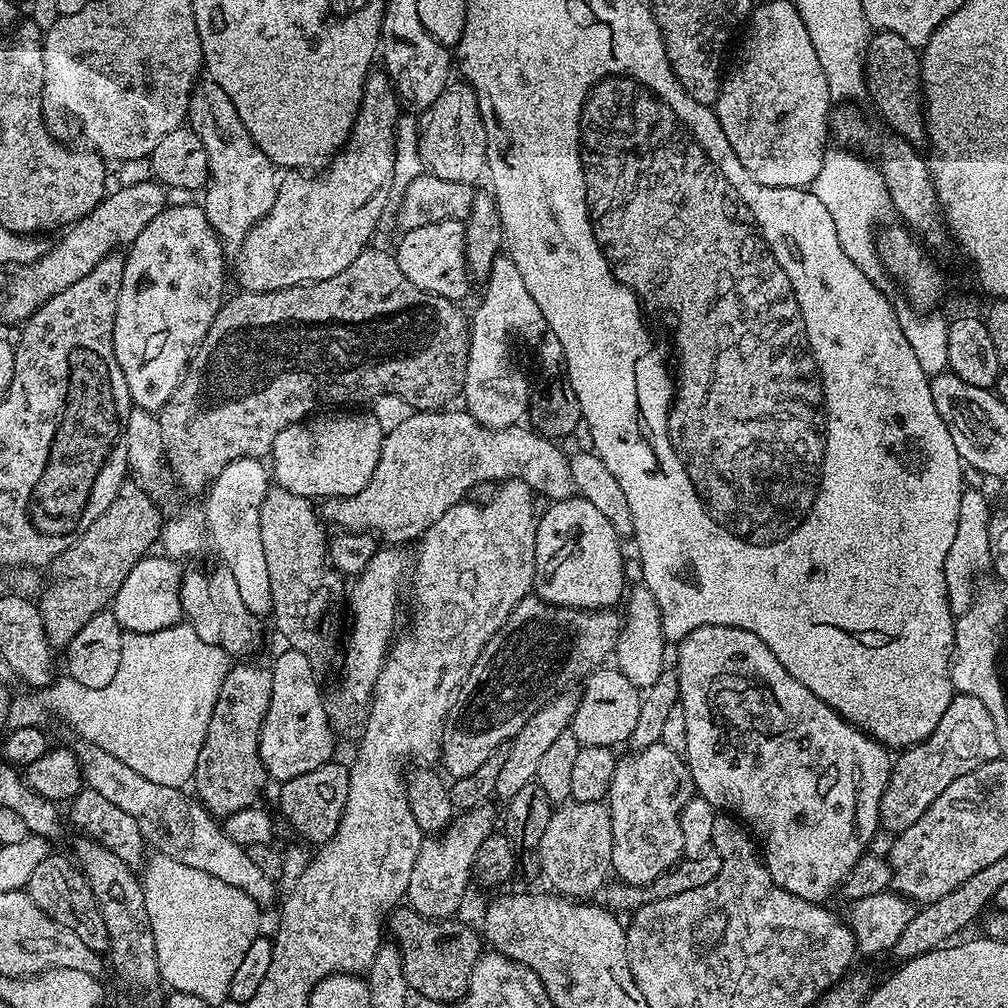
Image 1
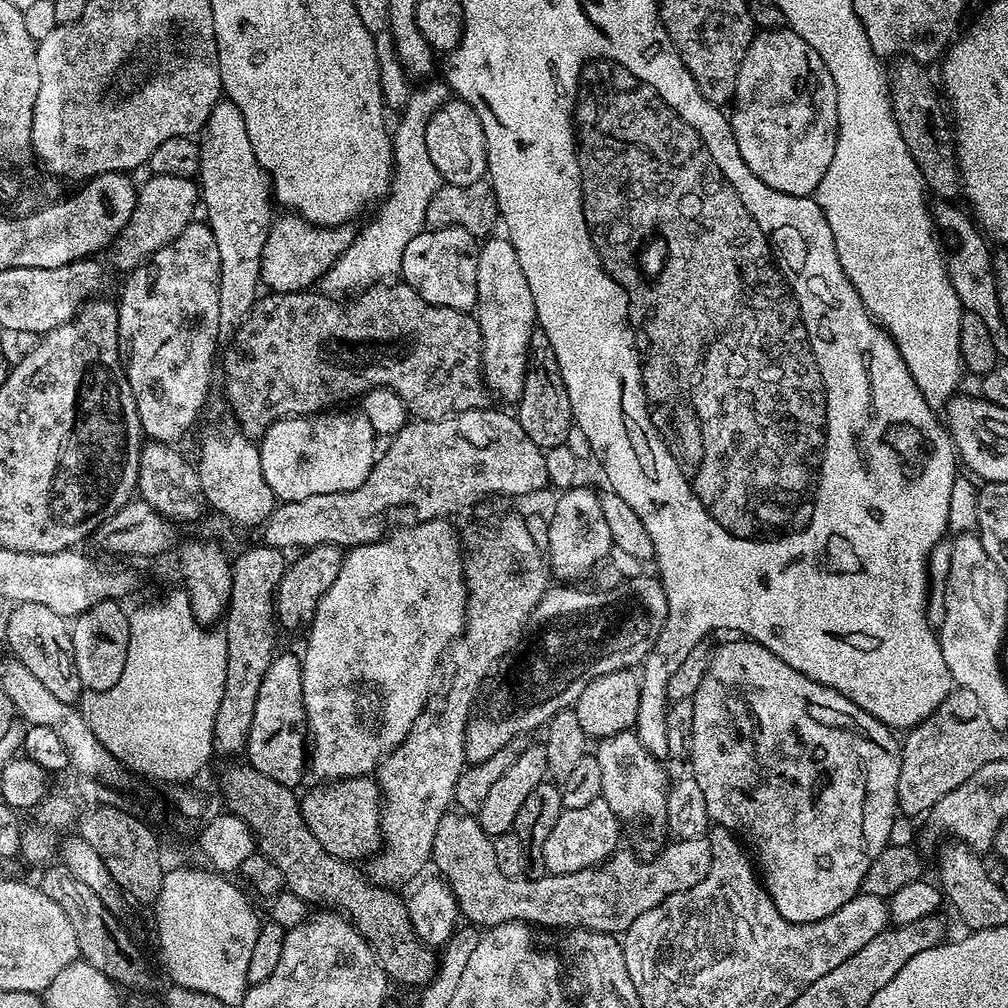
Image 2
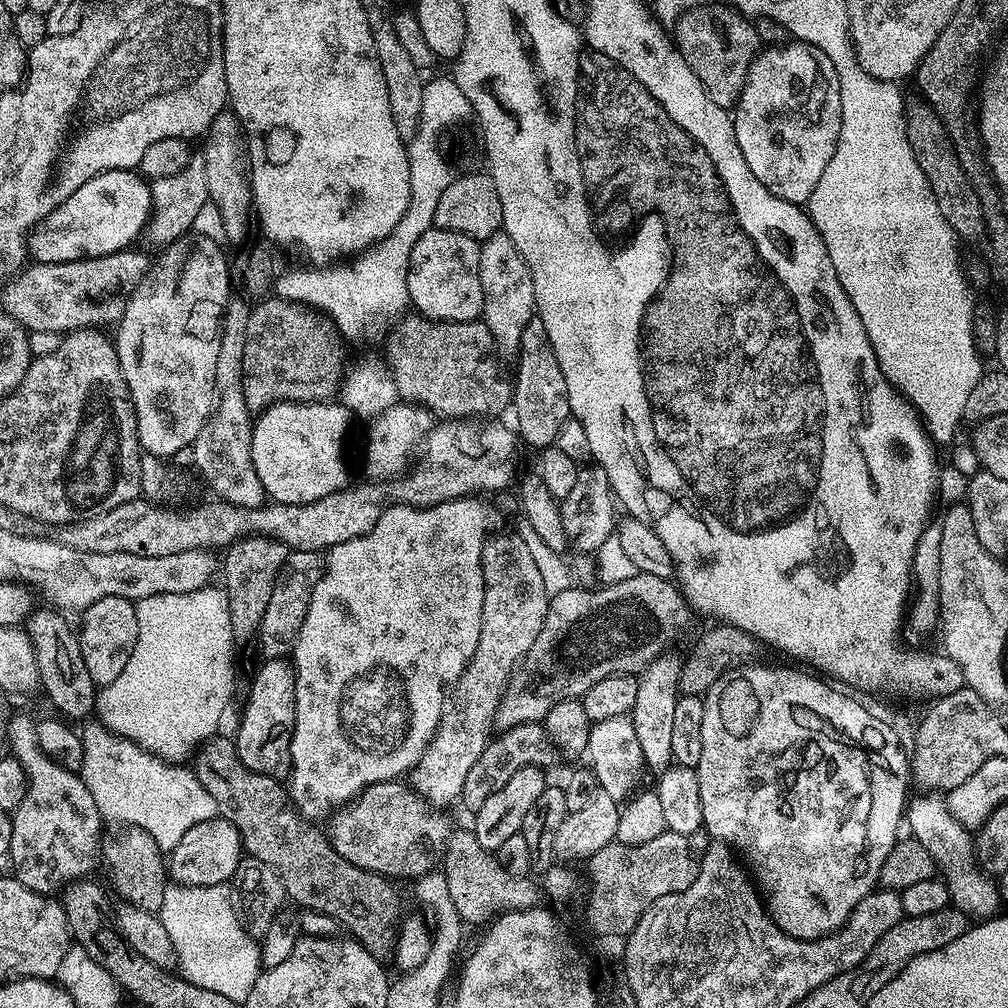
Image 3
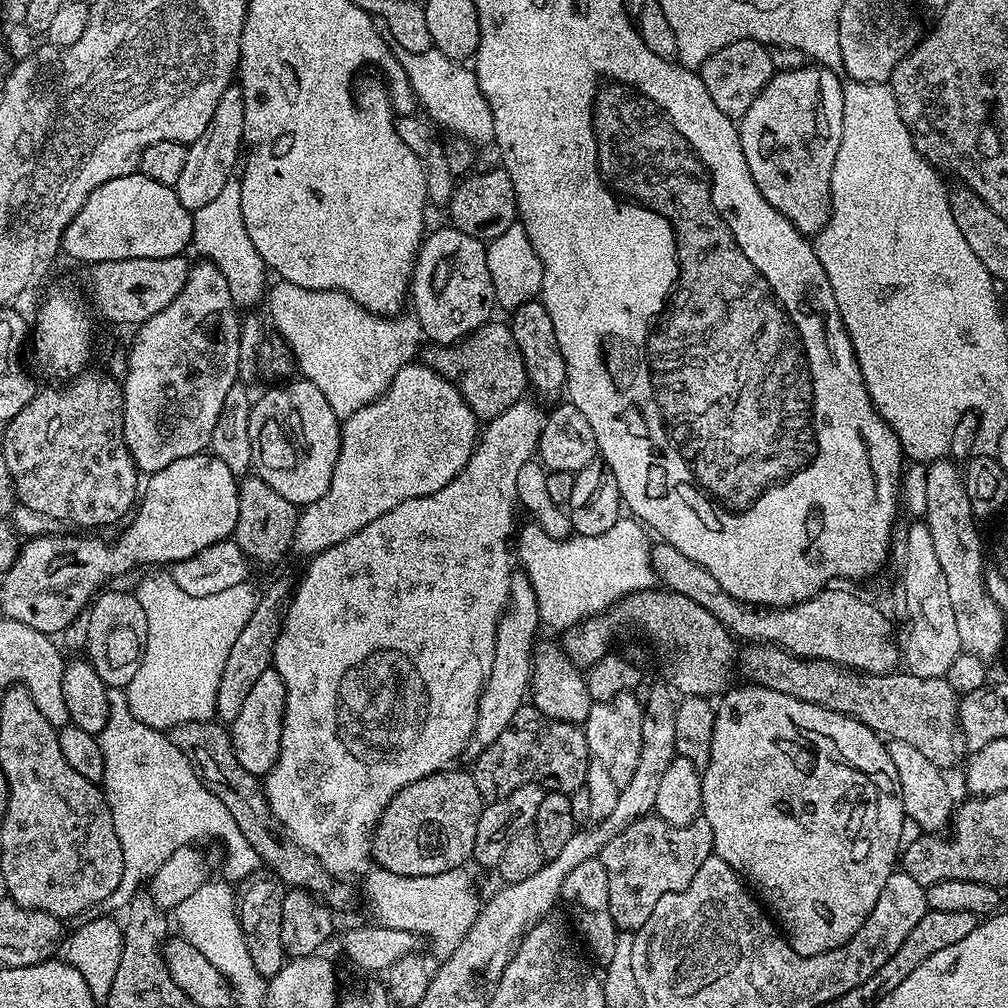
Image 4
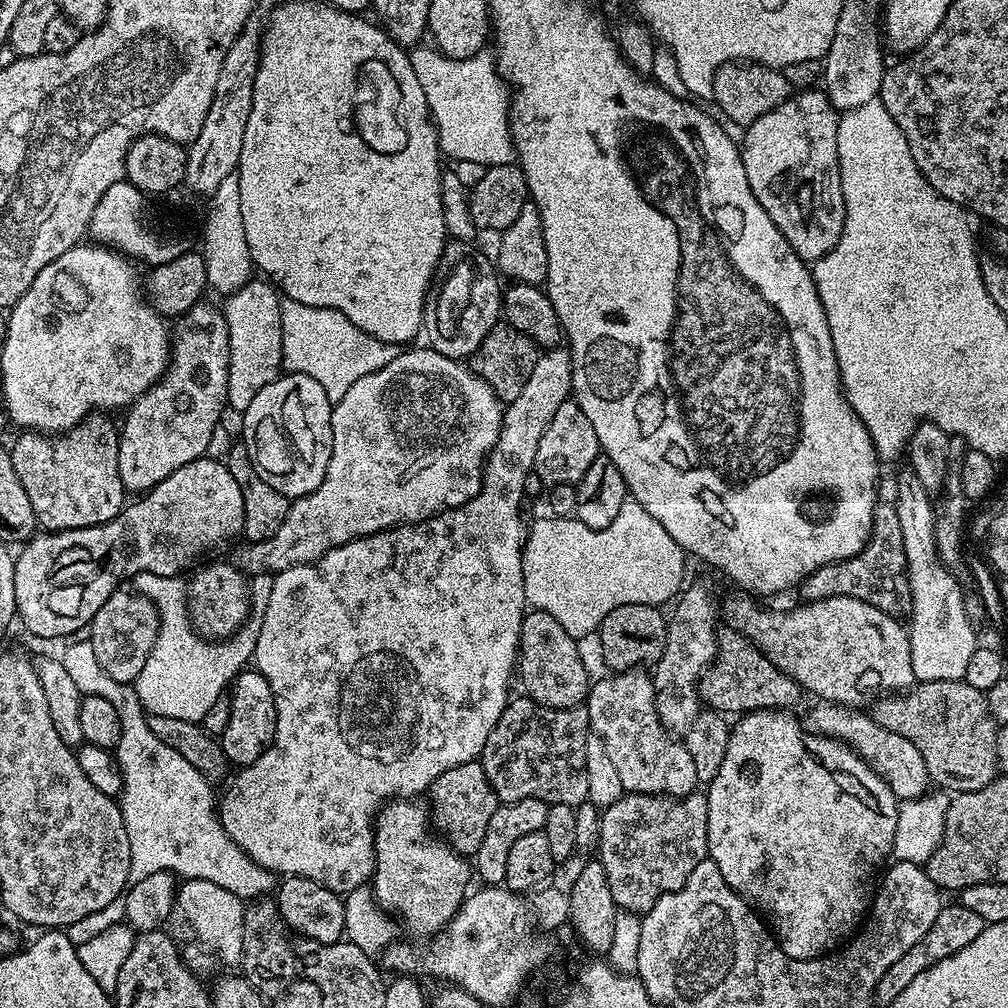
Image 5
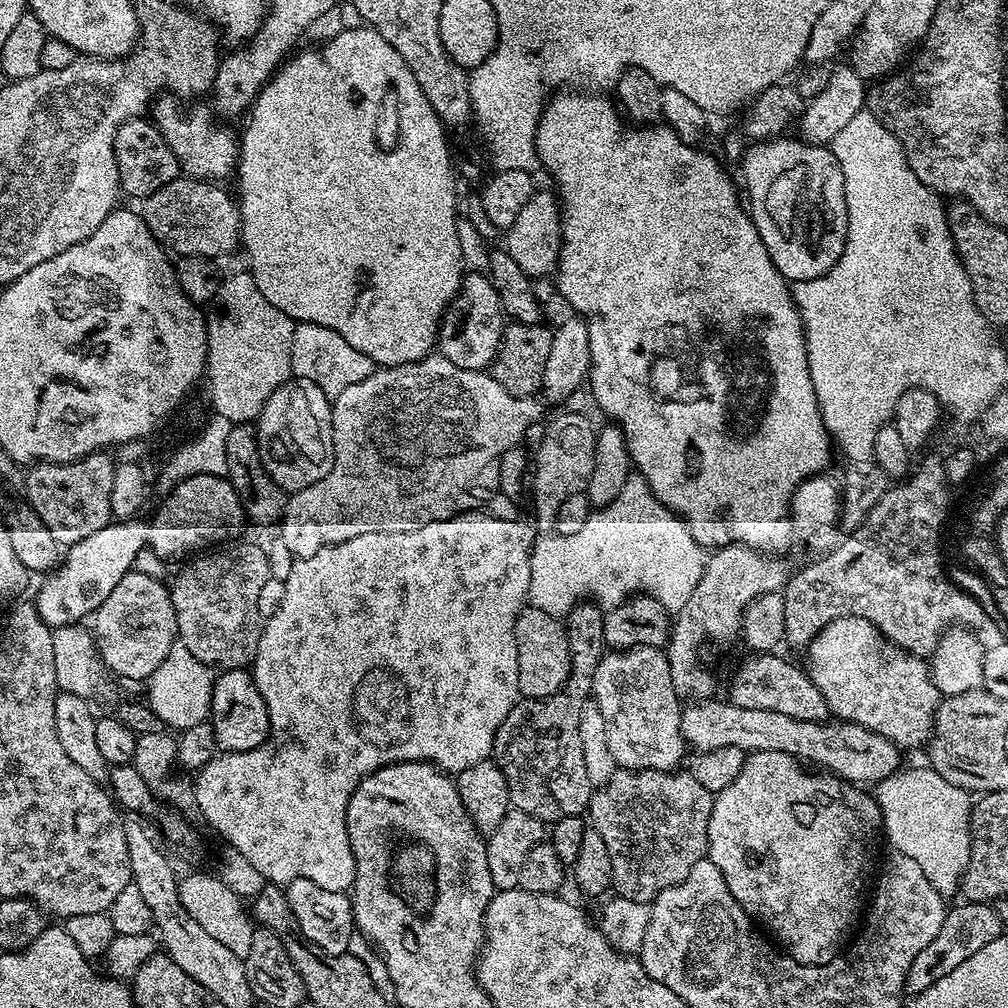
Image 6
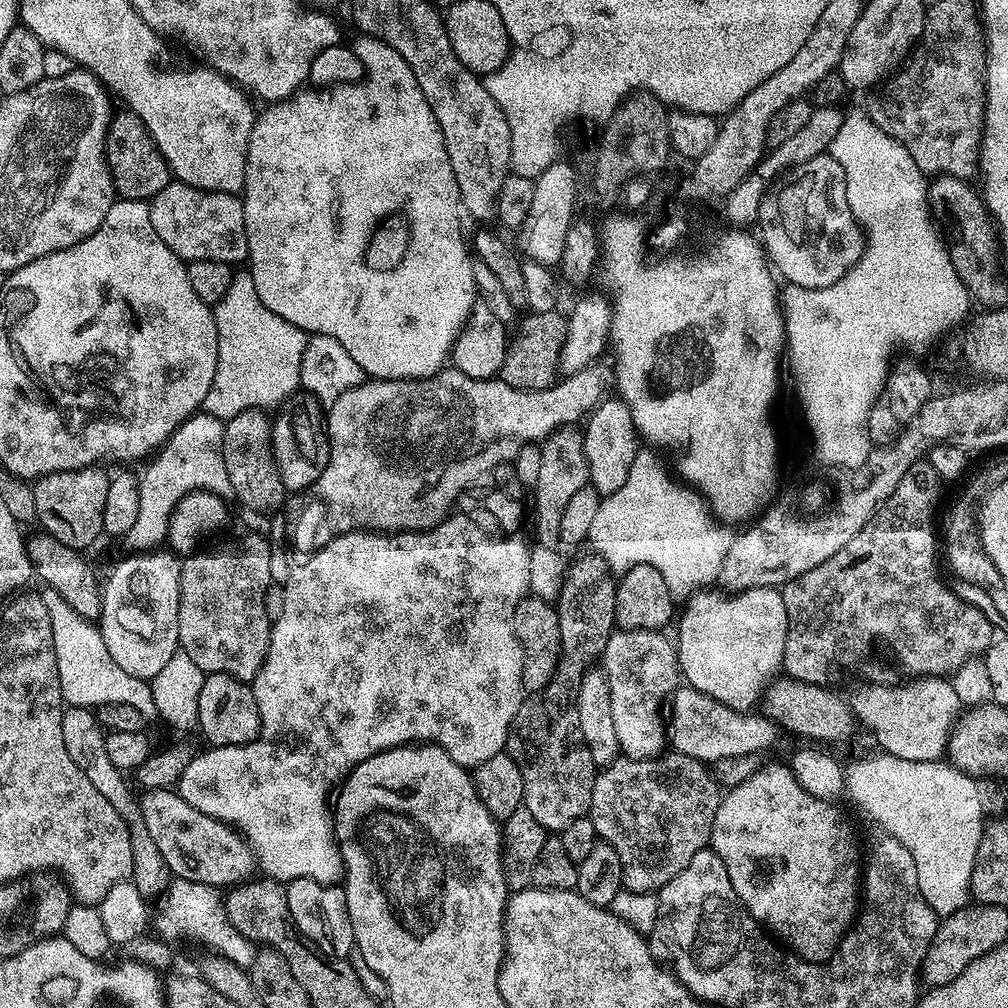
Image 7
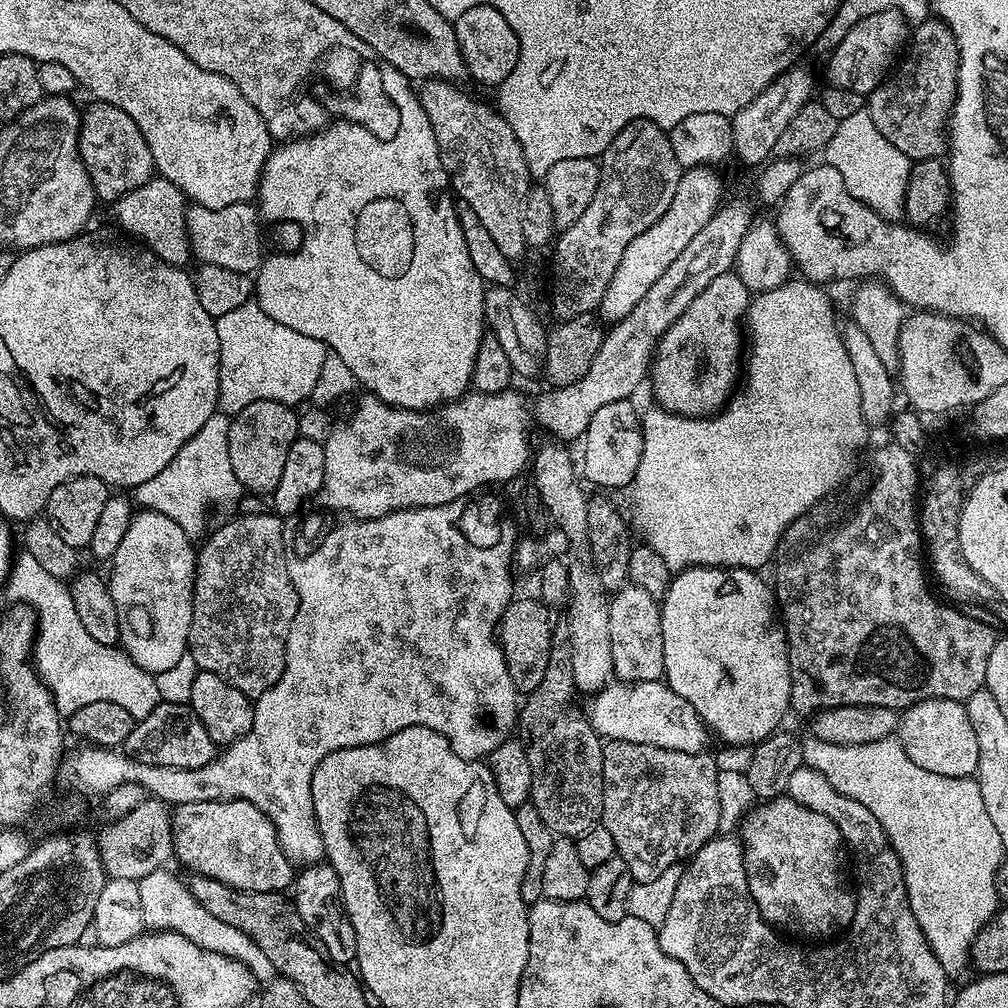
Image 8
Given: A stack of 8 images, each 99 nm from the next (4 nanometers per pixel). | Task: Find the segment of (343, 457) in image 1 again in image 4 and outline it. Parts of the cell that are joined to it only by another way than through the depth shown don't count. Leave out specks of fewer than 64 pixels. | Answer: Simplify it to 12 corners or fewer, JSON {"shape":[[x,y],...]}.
{"shape":[[312,380],[250,414],[255,475],[291,504],[328,493],[341,427]]}

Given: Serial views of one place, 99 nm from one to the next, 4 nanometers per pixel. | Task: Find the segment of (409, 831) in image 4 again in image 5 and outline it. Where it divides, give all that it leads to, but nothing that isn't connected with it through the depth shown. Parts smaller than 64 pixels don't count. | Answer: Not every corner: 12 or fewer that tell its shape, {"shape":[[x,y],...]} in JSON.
{"shape":[[479,759],[438,774],[435,831],[475,857],[498,807]]}

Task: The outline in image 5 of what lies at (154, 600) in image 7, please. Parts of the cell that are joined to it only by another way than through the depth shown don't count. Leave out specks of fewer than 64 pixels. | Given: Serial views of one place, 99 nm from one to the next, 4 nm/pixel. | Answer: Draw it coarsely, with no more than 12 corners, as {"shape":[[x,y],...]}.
{"shape":[[117,590],[94,614],[102,670],[132,684],[158,638],[156,608]]}

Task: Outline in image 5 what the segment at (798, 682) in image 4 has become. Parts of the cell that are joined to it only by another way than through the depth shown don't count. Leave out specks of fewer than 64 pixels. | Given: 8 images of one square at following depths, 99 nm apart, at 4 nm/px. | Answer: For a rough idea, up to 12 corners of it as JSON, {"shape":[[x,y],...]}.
{"shape":[[922,680],[875,701],[914,742],[933,785],[998,775],[998,721],[964,680]]}

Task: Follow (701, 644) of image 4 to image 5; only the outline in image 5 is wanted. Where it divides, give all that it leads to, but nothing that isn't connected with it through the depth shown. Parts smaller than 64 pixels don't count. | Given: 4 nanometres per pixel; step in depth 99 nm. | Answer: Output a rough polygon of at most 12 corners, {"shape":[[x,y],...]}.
{"shape":[[717,627],[698,683],[721,714],[795,709],[800,685],[758,646]]}

